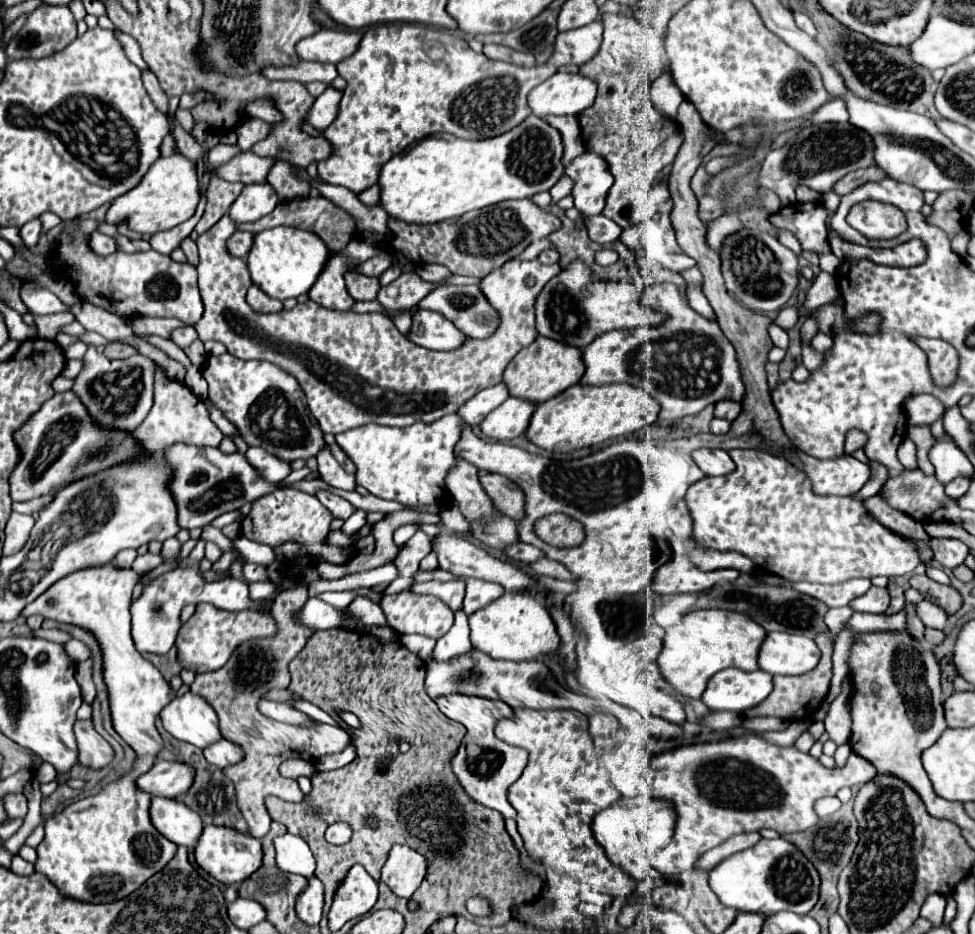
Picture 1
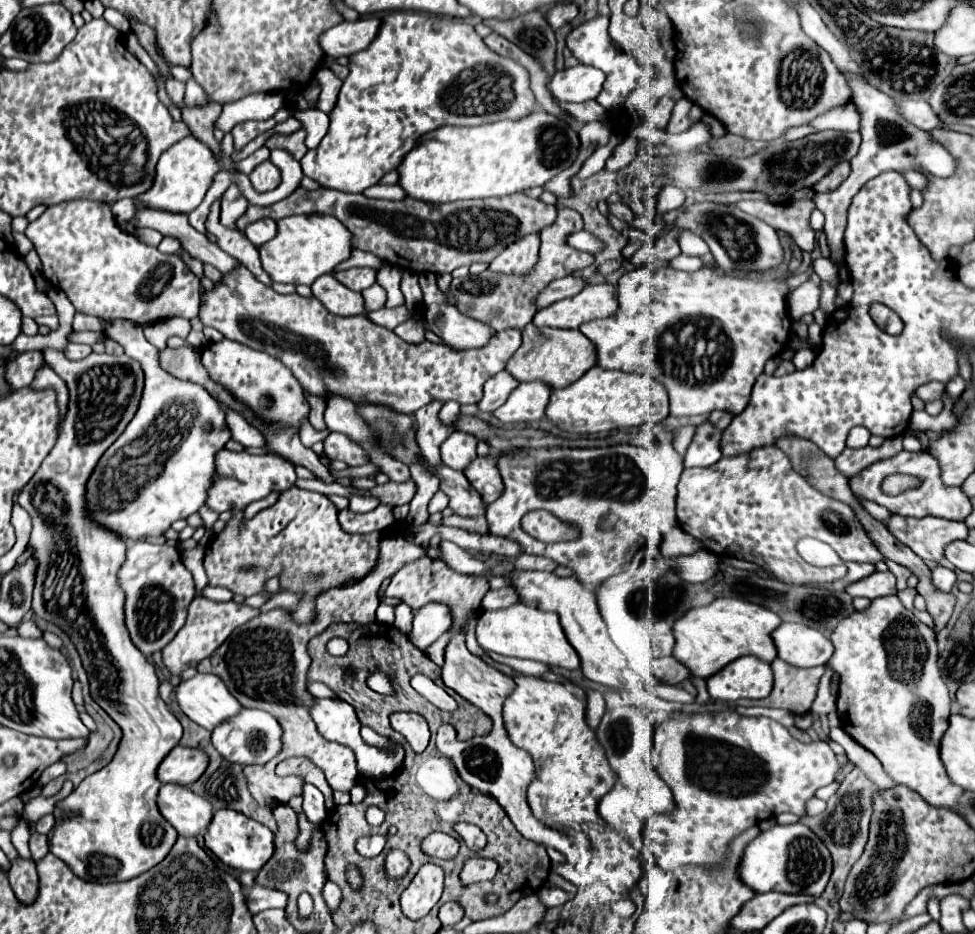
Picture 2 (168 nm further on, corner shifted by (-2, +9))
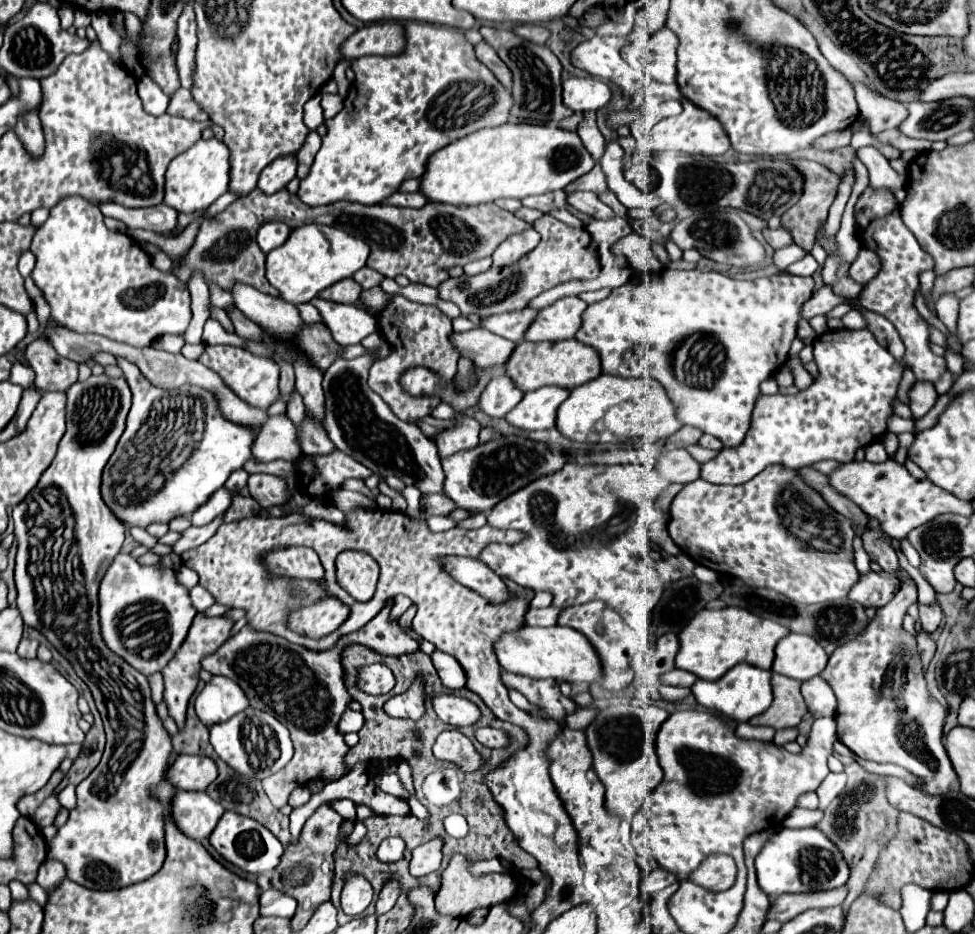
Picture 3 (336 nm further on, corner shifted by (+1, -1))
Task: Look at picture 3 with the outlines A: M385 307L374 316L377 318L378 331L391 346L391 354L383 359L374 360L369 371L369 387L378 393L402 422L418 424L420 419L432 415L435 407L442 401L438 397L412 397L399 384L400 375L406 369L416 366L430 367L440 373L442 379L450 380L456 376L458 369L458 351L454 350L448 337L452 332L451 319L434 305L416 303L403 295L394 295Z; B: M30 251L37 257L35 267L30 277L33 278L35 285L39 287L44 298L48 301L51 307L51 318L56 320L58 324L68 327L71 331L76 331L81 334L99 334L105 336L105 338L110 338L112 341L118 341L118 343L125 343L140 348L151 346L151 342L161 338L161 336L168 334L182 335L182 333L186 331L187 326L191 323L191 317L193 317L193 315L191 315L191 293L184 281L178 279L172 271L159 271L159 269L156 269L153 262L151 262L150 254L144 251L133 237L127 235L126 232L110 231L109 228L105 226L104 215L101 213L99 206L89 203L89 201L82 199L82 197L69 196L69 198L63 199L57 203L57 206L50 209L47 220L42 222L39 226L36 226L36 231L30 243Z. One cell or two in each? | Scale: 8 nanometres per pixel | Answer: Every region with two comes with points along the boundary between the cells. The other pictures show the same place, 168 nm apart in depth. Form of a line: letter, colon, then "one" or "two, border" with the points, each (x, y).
A: one
B: one

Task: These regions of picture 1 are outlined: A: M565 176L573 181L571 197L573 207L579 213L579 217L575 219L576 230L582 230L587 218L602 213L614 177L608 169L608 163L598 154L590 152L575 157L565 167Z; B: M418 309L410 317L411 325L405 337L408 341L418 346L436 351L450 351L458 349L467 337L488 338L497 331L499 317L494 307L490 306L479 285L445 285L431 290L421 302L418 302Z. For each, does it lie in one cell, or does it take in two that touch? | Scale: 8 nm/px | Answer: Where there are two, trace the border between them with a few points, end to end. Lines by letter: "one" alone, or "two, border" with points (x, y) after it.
A: one
B: two, border (418, 309), (431, 309), (441, 313), (467, 336)

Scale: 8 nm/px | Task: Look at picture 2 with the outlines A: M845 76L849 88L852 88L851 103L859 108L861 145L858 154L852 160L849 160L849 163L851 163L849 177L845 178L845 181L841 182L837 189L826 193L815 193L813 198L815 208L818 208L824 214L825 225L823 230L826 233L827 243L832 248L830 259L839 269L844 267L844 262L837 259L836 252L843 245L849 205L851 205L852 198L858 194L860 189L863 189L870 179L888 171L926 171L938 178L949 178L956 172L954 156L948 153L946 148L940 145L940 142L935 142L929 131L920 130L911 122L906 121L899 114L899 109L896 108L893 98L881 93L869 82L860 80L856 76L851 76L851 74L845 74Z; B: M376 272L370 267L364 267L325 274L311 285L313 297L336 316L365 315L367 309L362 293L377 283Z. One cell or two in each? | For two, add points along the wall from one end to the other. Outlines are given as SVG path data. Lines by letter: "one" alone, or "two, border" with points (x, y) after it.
A: one
B: two, border (333, 273), (333, 276), (345, 286), (361, 293)

